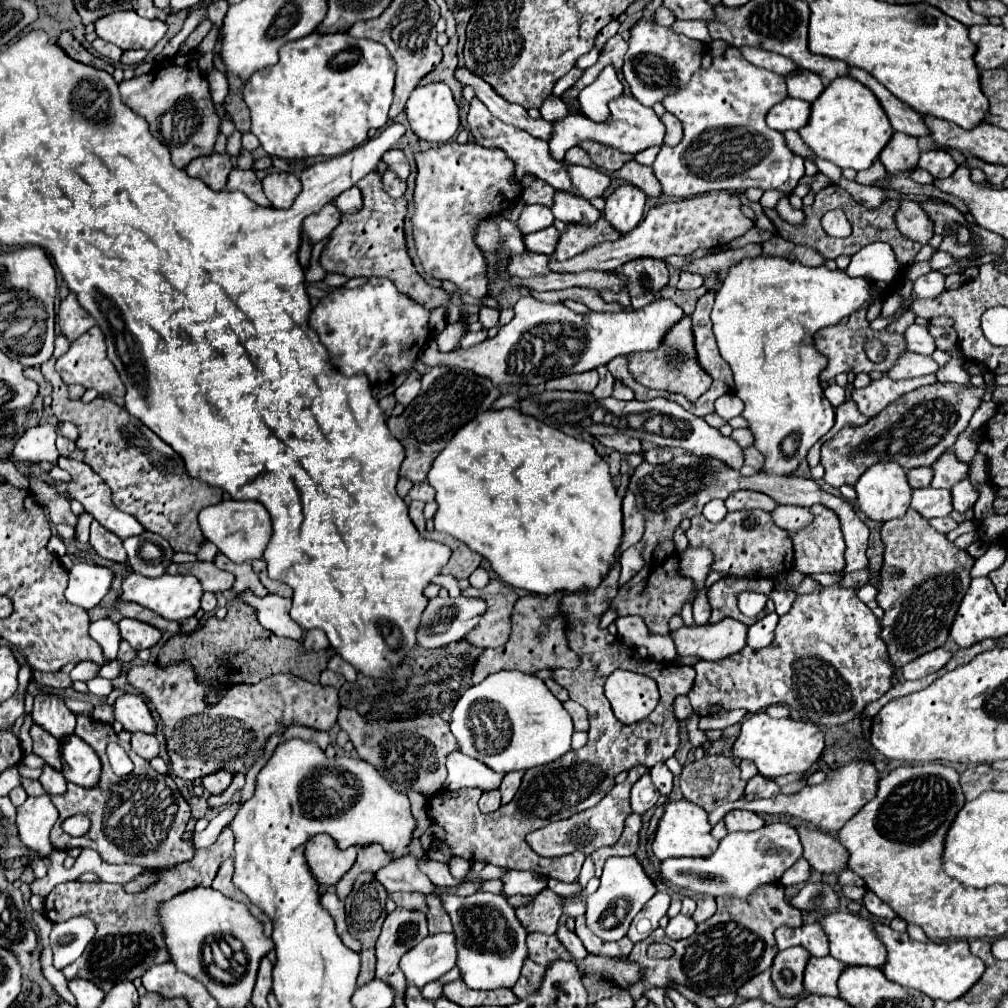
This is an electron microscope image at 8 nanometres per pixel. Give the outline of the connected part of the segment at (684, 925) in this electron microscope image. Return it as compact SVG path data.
M677 914L675 918L671 918L671 922L667 924L665 928L665 934L673 940L683 940L687 936L691 936L697 928L697 922L689 916L683 916L683 914Z

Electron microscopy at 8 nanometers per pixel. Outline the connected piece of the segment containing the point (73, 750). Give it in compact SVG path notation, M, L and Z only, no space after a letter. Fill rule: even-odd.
M73 734L69 740L61 744L61 750L63 750L63 776L69 782L79 784L83 788L91 788L95 786L95 782L99 782L101 760L87 742L79 740L79 736Z

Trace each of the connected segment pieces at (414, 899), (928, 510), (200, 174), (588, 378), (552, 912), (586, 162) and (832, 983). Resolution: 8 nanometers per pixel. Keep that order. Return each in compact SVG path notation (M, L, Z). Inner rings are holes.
M393 892L391 900L401 908L413 908L413 910L427 912L427 904L425 904L423 894L417 894L417 892Z
M931 486L913 490L911 508L917 510L925 518L949 516L953 512L951 492L949 490L937 490L937 488L931 488Z
M217 152L195 158L187 166L187 174L203 180L211 190L223 190L231 170L233 170L231 158L227 154L217 154Z
M595 370L583 374L571 374L563 378L553 378L545 384L547 390L571 390L571 392L587 392L591 394L599 382L599 374Z
M545 888L535 896L533 904L517 908L517 918L527 932L555 934L561 912L563 912L561 898L549 888Z
M573 146L573 148L567 150L565 162L567 162L567 164L573 164L573 166L589 166L589 168L597 168L597 166L591 162L591 158L587 156L587 152L583 152L579 146Z
M825 956L825 958L811 958L807 968L805 968L805 990L811 994L821 994L821 996L839 996L837 980L843 974L847 966L839 964L839 960Z

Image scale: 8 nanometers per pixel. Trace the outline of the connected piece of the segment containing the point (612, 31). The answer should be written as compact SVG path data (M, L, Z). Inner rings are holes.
M613 20L613 22L609 22L601 32L599 32L599 36L595 38L595 48L603 48L603 44L607 44L607 40L611 38L611 36L615 36L617 34L617 30L619 30L619 26L621 26L621 22L619 20Z

